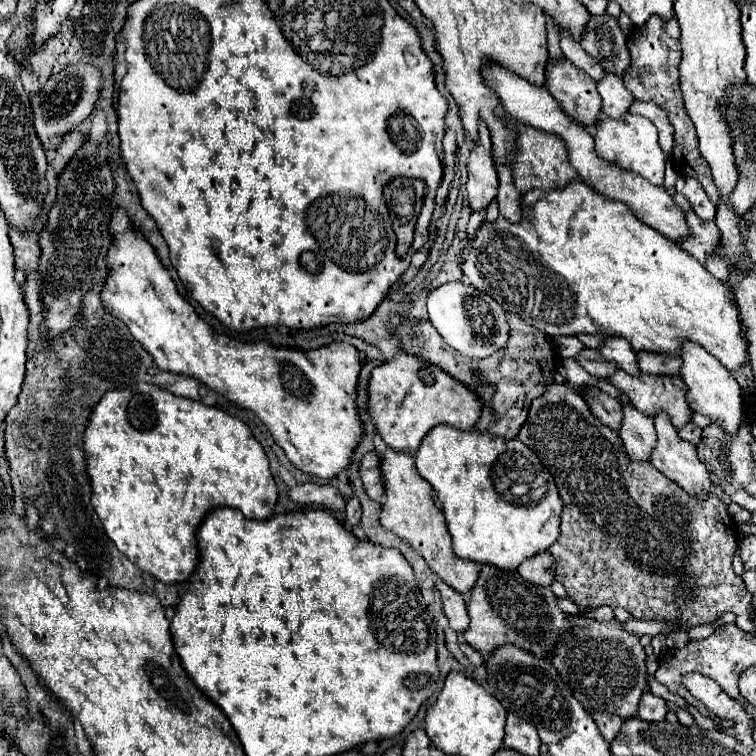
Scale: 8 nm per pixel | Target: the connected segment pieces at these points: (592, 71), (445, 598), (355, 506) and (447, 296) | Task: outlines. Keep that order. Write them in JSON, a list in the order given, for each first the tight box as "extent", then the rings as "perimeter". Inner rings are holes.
[{"extent":[560,40,604,82],"perimeter":[[[560,40],[560,48],[562,48],[564,56],[568,56],[568,60],[578,70],[584,70],[592,80],[598,82],[604,76],[604,68],[592,56],[588,56],[580,44],[574,44],[572,40]]]},{"extent":[436,582,470,632],"perimeter":[[[436,582],[436,588],[440,590],[442,594],[442,604],[444,604],[444,612],[450,620],[450,626],[456,630],[456,632],[466,632],[468,630],[468,624],[470,624],[470,618],[468,618],[468,610],[466,610],[466,600],[454,590],[450,588],[448,584],[444,582]]]},{"extent":[346,498,362,526],"perimeter":[[[350,498],[346,502],[346,520],[352,524],[352,526],[358,526],[360,524],[360,518],[362,518],[362,508],[360,508],[360,500],[358,498]]]},{"extent":[428,282,510,358],"perimeter":[[[448,282],[432,290],[428,296],[428,312],[432,326],[440,332],[444,342],[462,356],[486,358],[502,350],[508,342],[510,328],[504,308],[492,296],[476,290],[468,282]]]}]

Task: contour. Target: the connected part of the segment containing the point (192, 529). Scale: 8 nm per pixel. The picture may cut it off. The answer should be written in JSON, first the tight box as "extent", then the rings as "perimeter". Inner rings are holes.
{"extent":[84,384,278,584],"perimeter":[[[138,384],[132,390],[110,390],[102,396],[102,400],[92,410],[90,424],[84,432],[84,454],[86,454],[88,474],[90,474],[90,480],[92,480],[92,504],[94,504],[94,510],[98,512],[98,518],[104,524],[106,534],[110,536],[110,540],[118,546],[118,550],[126,558],[130,558],[134,564],[138,564],[138,568],[156,576],[164,584],[188,582],[190,576],[194,574],[194,570],[198,566],[198,560],[200,560],[196,532],[198,532],[198,526],[202,524],[202,520],[208,512],[212,512],[216,508],[222,508],[222,506],[228,506],[228,508],[240,510],[246,518],[266,520],[274,514],[274,506],[276,506],[276,500],[278,500],[278,486],[276,486],[276,480],[270,472],[270,464],[268,464],[268,458],[264,454],[264,448],[252,436],[250,428],[244,422],[226,414],[220,408],[210,408],[210,406],[204,406],[202,402],[180,398],[180,396],[168,392],[168,390],[162,390],[162,388],[150,386],[150,384]]]}

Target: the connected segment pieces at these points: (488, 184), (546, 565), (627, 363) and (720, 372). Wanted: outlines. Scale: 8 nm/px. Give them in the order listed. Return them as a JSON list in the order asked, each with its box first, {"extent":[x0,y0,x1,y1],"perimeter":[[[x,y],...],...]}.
[{"extent":[468,124,498,212],"perimeter":[[[480,124],[480,140],[472,144],[472,154],[468,160],[468,202],[472,212],[486,210],[498,192],[498,176],[492,162],[490,132]]]},{"extent":[518,552,556,586],"perimeter":[[[542,552],[530,560],[524,560],[518,566],[518,574],[538,586],[550,586],[556,578],[556,564],[554,564],[554,556],[550,552]]]},{"extent":[598,336,640,376],"perimeter":[[[608,336],[606,342],[604,342],[604,346],[602,346],[598,352],[600,352],[606,360],[616,362],[618,368],[622,368],[624,372],[628,372],[628,374],[632,374],[632,376],[638,376],[638,374],[640,374],[636,352],[632,350],[632,346],[630,346],[626,340]]]},{"extent":[682,342,744,436],"perimeter":[[[684,342],[682,346],[682,380],[688,386],[688,394],[686,400],[690,404],[690,408],[698,414],[710,416],[712,420],[718,420],[722,430],[730,436],[734,436],[744,420],[744,406],[742,406],[742,390],[736,382],[736,378],[732,376],[730,370],[726,370],[710,352],[706,352],[702,346],[694,344],[694,342]]]}]

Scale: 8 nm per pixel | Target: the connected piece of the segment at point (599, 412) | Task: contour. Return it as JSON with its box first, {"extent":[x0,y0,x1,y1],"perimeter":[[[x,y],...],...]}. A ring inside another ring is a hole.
{"extent":[588,386,622,432],"perimeter":[[[590,386],[588,388],[588,404],[590,404],[590,410],[594,412],[594,416],[602,424],[606,424],[608,428],[612,428],[616,432],[620,430],[620,426],[622,426],[622,406],[616,398],[610,398],[608,394]]]}

